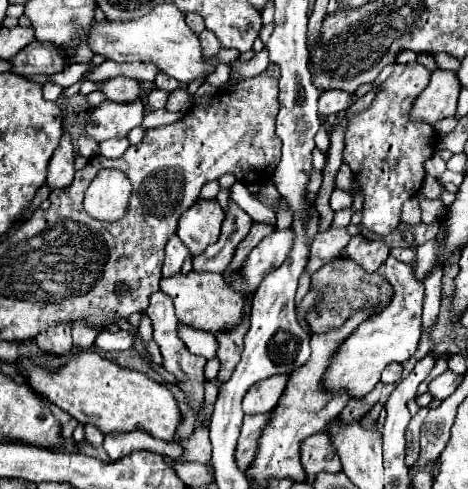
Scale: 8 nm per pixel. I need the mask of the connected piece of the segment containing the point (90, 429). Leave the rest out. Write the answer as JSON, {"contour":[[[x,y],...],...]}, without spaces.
{"contour":[[[84,425],[84,433],[86,433],[86,441],[92,445],[92,447],[100,447],[102,441],[104,441],[104,435],[100,429],[96,429],[94,425]]]}

